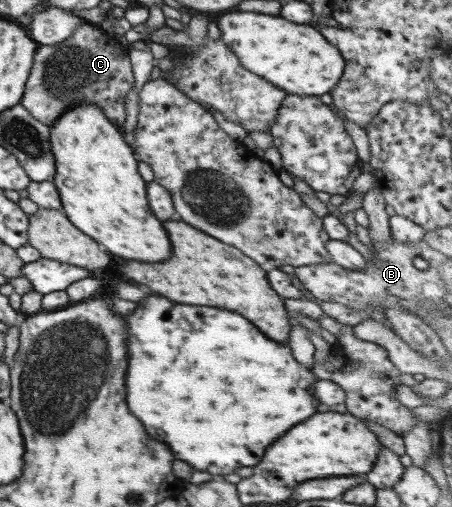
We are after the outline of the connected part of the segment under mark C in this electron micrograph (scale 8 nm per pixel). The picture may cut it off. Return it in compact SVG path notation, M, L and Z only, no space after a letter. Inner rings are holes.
M88 22L81 23L68 39L58 43L58 49L57 51L54 51L54 49L38 49L38 51L35 51L19 104L34 119L50 127L51 123L60 114L63 114L64 110L72 106L79 106L84 102L90 102L96 104L110 122L118 128L122 127L126 117L124 107L126 94L134 84L127 49L114 39L114 35L107 34L101 31L98 26Z

